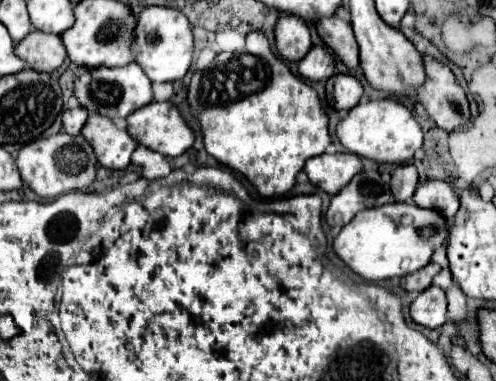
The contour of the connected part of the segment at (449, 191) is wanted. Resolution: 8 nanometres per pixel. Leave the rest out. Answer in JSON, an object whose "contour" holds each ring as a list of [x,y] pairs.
{"contour":[[[426,180],[424,184],[420,184],[414,192],[414,202],[420,208],[440,210],[448,220],[452,220],[460,208],[458,194],[446,180]]]}

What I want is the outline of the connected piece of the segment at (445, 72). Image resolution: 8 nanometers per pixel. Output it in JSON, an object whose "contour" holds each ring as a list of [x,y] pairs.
{"contour":[[[422,56],[426,80],[414,90],[414,98],[438,128],[452,132],[470,118],[470,108],[464,90],[458,86],[452,70],[432,56]]]}

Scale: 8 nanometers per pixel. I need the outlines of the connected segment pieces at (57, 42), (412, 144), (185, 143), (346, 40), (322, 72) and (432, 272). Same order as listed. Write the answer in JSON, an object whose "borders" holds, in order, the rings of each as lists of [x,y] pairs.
{"borders":[[[[30,32],[22,42],[16,44],[16,54],[28,62],[36,72],[56,72],[66,60],[66,48],[58,34]]],[[[394,98],[360,102],[348,112],[346,118],[340,120],[336,134],[348,152],[384,164],[402,164],[412,160],[414,152],[422,146],[424,138],[414,114]]],[[[152,102],[152,104],[146,104],[146,108],[140,108],[138,112],[132,112],[128,118],[128,132],[134,134],[134,138],[154,150],[154,152],[160,152],[164,156],[180,156],[184,154],[192,144],[194,144],[194,132],[192,128],[188,126],[188,122],[184,120],[184,116],[180,114],[178,106],[172,104],[172,102]]],[[[338,14],[330,18],[320,18],[316,24],[320,38],[342,58],[348,68],[358,66],[358,44],[354,40],[352,26]]],[[[312,46],[310,52],[298,64],[300,76],[312,82],[328,80],[334,74],[334,68],[336,68],[336,56],[326,46]]],[[[430,262],[426,268],[422,268],[420,272],[414,272],[410,276],[404,276],[402,278],[402,288],[408,290],[408,292],[422,292],[426,288],[432,286],[432,280],[434,276],[440,272],[442,268],[436,264],[436,262]]]]}

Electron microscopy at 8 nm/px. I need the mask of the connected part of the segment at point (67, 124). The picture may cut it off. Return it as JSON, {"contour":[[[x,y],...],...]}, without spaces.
{"contour":[[[76,106],[76,108],[64,112],[62,124],[64,124],[64,130],[66,130],[66,132],[70,132],[72,136],[76,136],[76,134],[84,128],[86,120],[88,120],[88,112],[86,112],[82,106]]]}

